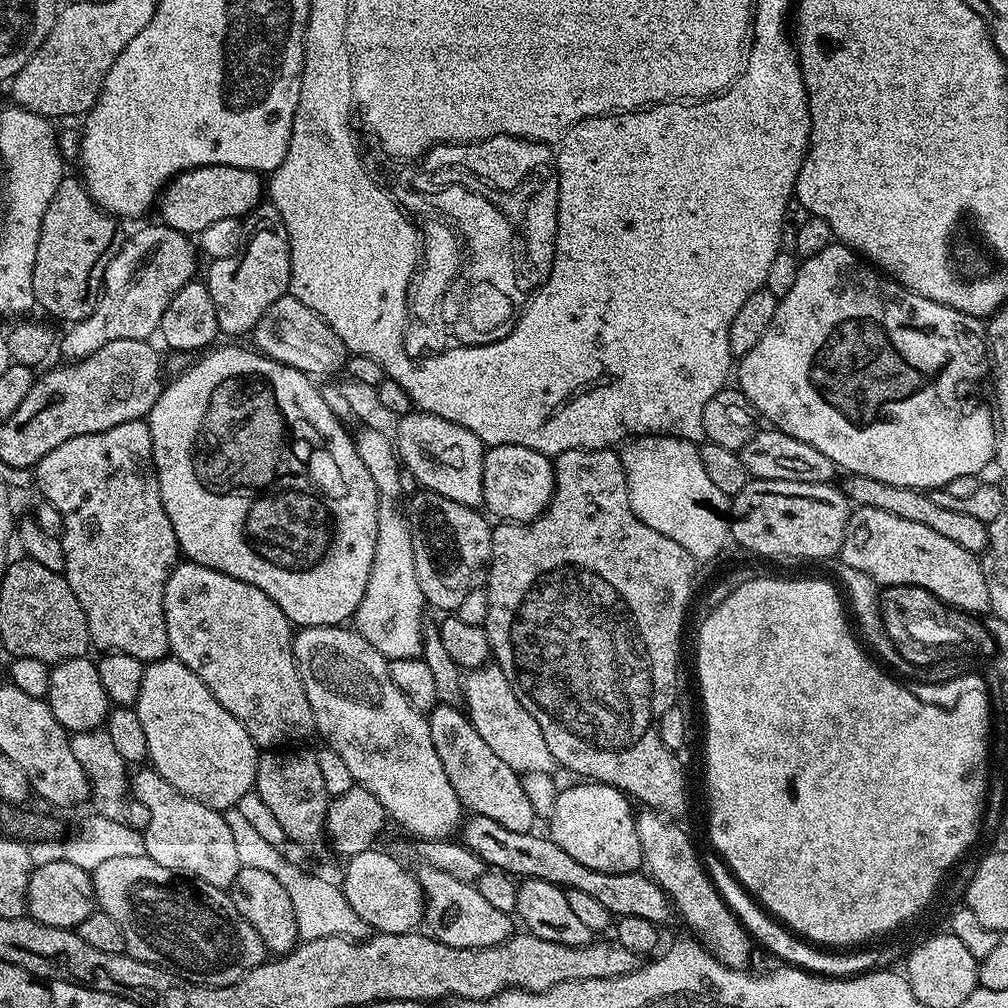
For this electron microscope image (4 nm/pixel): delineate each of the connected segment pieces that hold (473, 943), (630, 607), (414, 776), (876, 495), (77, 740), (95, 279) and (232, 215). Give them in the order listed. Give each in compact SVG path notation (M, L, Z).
M421 868L418 879L424 892L424 924L435 939L455 948L486 948L498 946L513 935L513 917L490 906L490 902L478 894L475 884L458 882L458 878L450 878L450 874L437 868Z
M612 448L566 450L554 457L554 467L556 485L548 509L537 520L530 520L527 524L500 522L492 529L492 563L486 573L490 610L486 610L486 622L482 626L488 635L491 659L506 676L527 713L538 722L550 754L559 767L577 771L589 781L610 784L633 801L641 800L645 809L669 818L680 818L676 816L682 815L688 808L688 780L680 765L681 757L662 742L660 719L668 708L677 703L676 667L680 664L680 635L684 632L684 615L690 612L688 599L692 596L692 579L696 576L698 562L689 552L682 550L674 538L666 538L666 534L650 530L650 526L636 517L630 506L630 494L619 451Z
M334 624L300 628L292 637L292 653L316 719L316 732L324 735L323 743L346 762L353 781L374 794L387 815L396 819L406 831L413 832L416 838L446 840L455 837L465 819L466 809L458 794L454 794L446 770L442 770L442 761L438 759L438 750L434 750L425 713L414 710L414 706L406 702L406 694L390 682L389 660L374 650L355 627Z
M865 476L847 477L848 481L842 484L842 491L853 505L861 508L873 508L874 510L886 510L886 514L894 514L898 518L906 518L906 522L918 522L922 526L930 526L930 530L942 534L942 538L950 538L950 542L958 542L962 550L970 550L977 554L983 554L988 549L988 525L970 514L962 514L962 510L950 510L947 506L938 506L934 498L927 491L919 488L907 488L906 486L894 486L890 482L878 482L878 478L866 478Z
M98 727L89 732L77 732L71 737L70 743L74 758L78 758L82 770L86 770L90 804L96 807L93 808L95 815L122 822L131 828L140 828L146 816L144 806L135 798L130 799L130 768L125 764L122 754L118 754L107 730Z
M72 174L65 175L58 190L54 190L54 198L50 198L50 206L46 206L38 238L38 254L34 258L32 292L41 309L44 307L50 315L67 322L85 320L89 316L102 295L106 270L122 243L120 228L116 224L119 224L117 217L97 208L96 203L90 199L83 179L76 177L75 180Z
M202 166L179 172L162 189L158 200L159 219L169 228L185 234L204 232L223 220L236 220L247 217L262 203L266 196L266 184L261 173L251 168L238 166Z

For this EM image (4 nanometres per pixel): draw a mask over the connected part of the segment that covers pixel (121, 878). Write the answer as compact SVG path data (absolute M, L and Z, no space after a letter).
M149 856L138 858L109 858L92 872L92 889L99 911L110 914L122 926L124 952L147 964L167 968L183 980L208 984L211 988L238 982L251 968L264 963L266 949L258 930L238 914L231 895L225 889L215 888L205 880L191 880L154 862Z

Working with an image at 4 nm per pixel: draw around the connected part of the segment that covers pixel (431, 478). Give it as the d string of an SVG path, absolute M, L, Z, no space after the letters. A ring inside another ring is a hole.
M413 410L395 421L394 447L403 467L417 480L421 489L442 494L442 498L451 498L453 502L462 502L462 506L479 509L484 502L482 490L482 466L486 446L470 430L458 426L441 416L429 412Z

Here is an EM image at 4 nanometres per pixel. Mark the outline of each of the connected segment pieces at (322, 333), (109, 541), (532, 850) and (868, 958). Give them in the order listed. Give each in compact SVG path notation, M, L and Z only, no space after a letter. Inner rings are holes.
M290 294L278 298L278 302L274 302L274 306L270 306L262 318L258 318L250 333L250 340L253 340L251 343L255 351L261 356L268 356L279 364L289 364L291 368L313 378L328 378L331 372L339 368L341 371L350 355L345 337L334 334L334 330L318 314L314 314L310 306L302 306L302 302Z
M131 420L130 422L122 422L118 426L110 426L110 430L102 430L98 434L82 434L78 438L70 438L70 442L62 442L62 446L54 446L54 450L50 450L50 454L46 454L46 458L42 458L36 463L34 475L36 475L36 484L40 487L41 494L44 495L41 497L47 503L53 504L58 510L58 514L62 514L64 532L59 536L62 554L64 555L64 571L62 574L66 578L70 590L74 590L74 598L78 598L78 602L86 614L91 643L95 647L97 644L100 650L104 652L130 654L145 662L165 659L169 655L170 649L168 647L164 611L162 610L162 598L166 590L166 582L178 563L178 549L174 526L162 506L162 494L158 486L156 468L152 464L152 439L147 423L144 420Z
M475 814L469 815L462 824L463 844L474 850L474 854L478 854L478 858L489 869L506 872L513 878L545 880L551 884L558 884L565 890L569 888L582 890L582 894L590 894L590 898L602 902L602 906L606 906L606 910L616 918L621 916L646 918L660 926L668 915L673 915L673 905L651 875L640 870L635 872L590 870L590 866L582 866L582 862L570 858L570 854L566 854L566 850L562 850L562 846L558 846L547 835L536 835L535 831L506 830L506 826L493 822L491 818L482 818Z
M708 850L708 853L701 855L704 868L708 872L708 877L714 882L715 888L720 896L726 902L727 906L739 918L740 924L747 929L752 938L760 943L776 957L782 959L787 965L803 968L804 971L815 975L825 975L829 978L847 978L853 975L860 975L863 972L881 971L893 967L893 964L899 957L903 957L904 950L898 946L884 946L882 948L872 948L876 946L866 946L855 950L827 950L804 940L797 936L781 924L776 918L770 915L760 904L758 900L743 884L733 875L731 869L719 857L719 853L714 850Z

